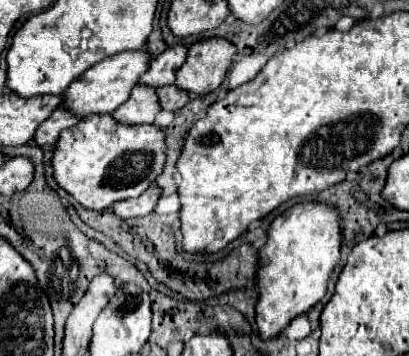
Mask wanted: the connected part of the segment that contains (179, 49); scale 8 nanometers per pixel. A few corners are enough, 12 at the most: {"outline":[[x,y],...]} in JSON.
{"outline":[[186,44],[166,48],[152,60],[140,84],[174,84],[186,62]]}

